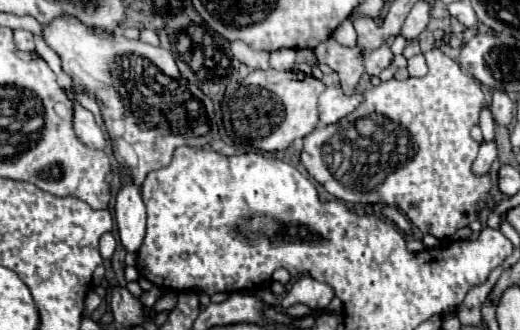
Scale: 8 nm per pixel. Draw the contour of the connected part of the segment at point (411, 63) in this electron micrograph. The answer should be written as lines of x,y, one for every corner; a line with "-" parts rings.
413,55
407,59
407,69
411,77
423,77
427,73
427,65
425,65
425,57
423,55

